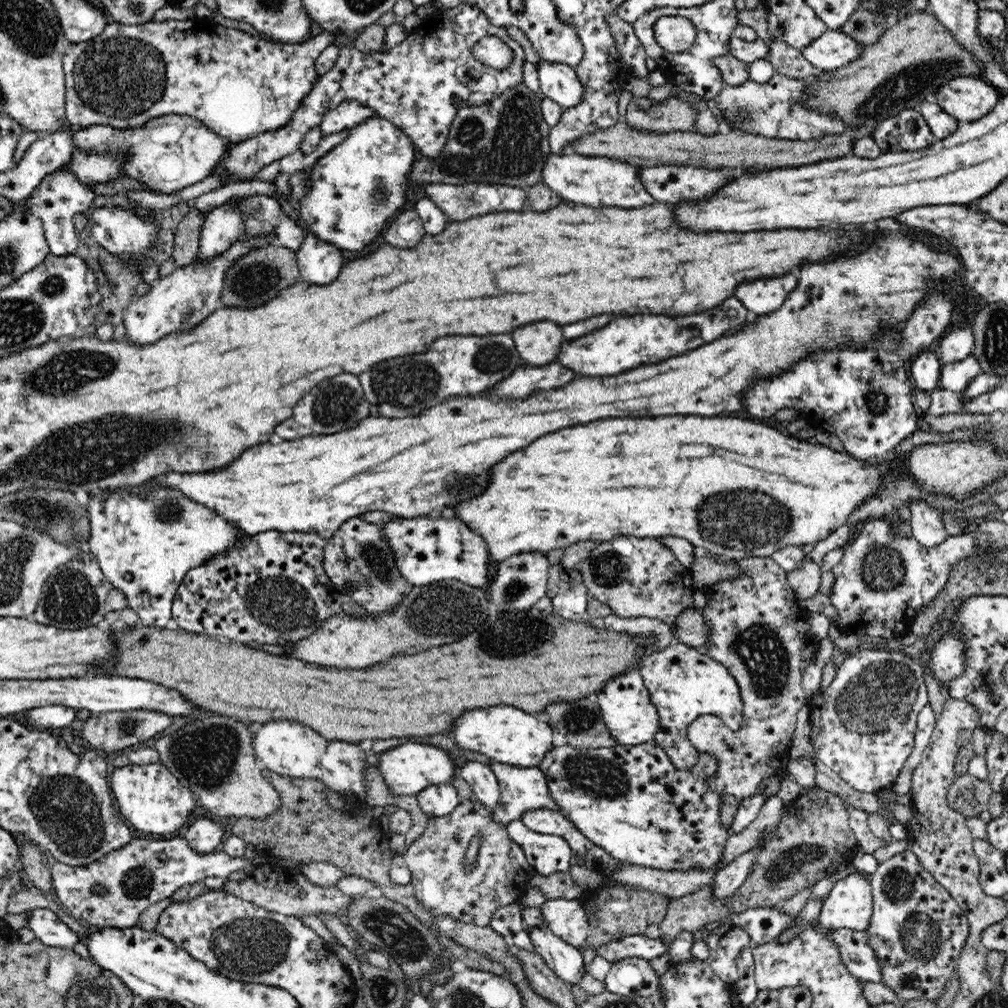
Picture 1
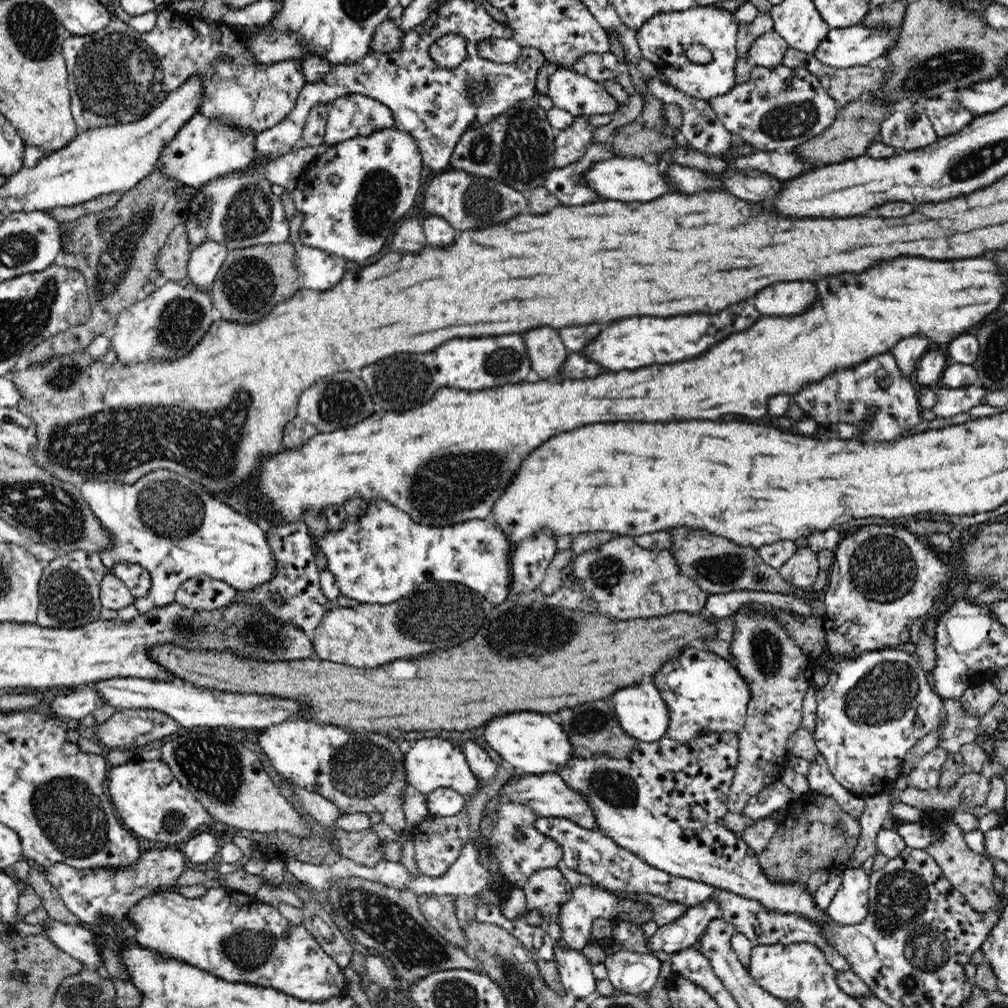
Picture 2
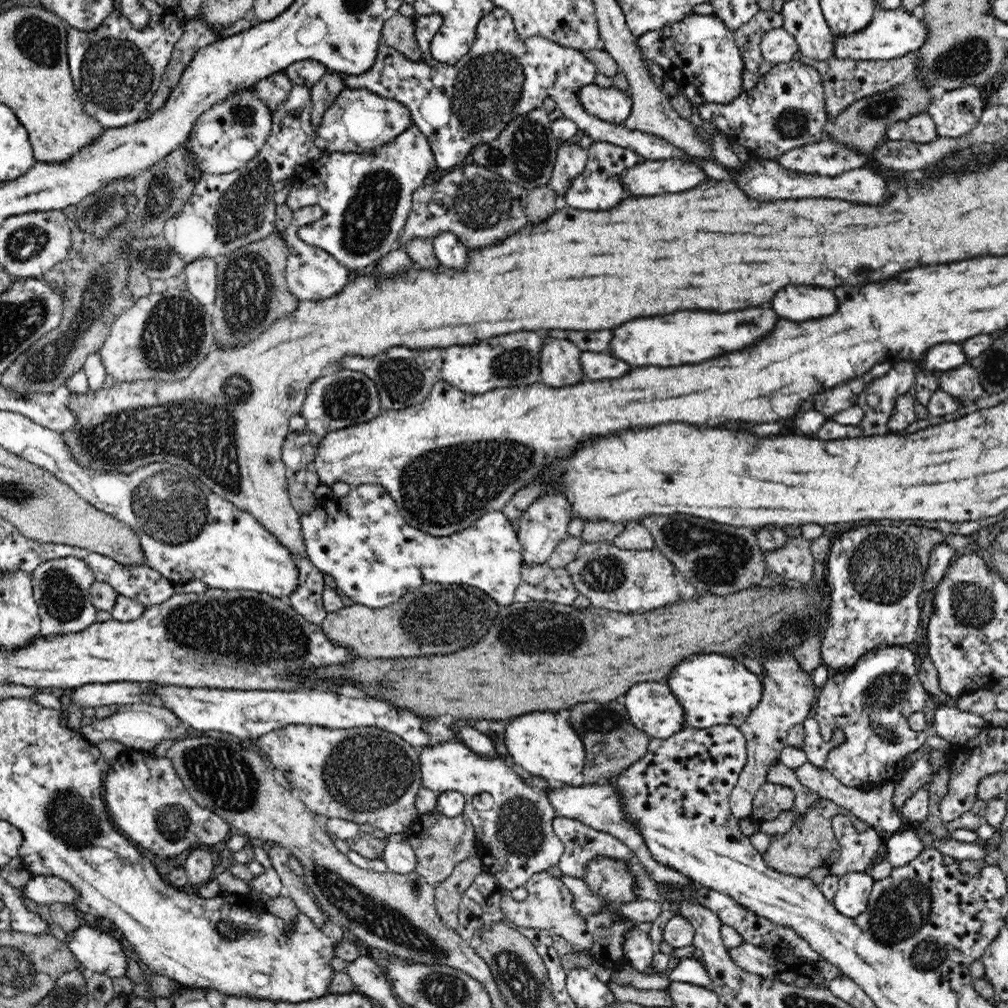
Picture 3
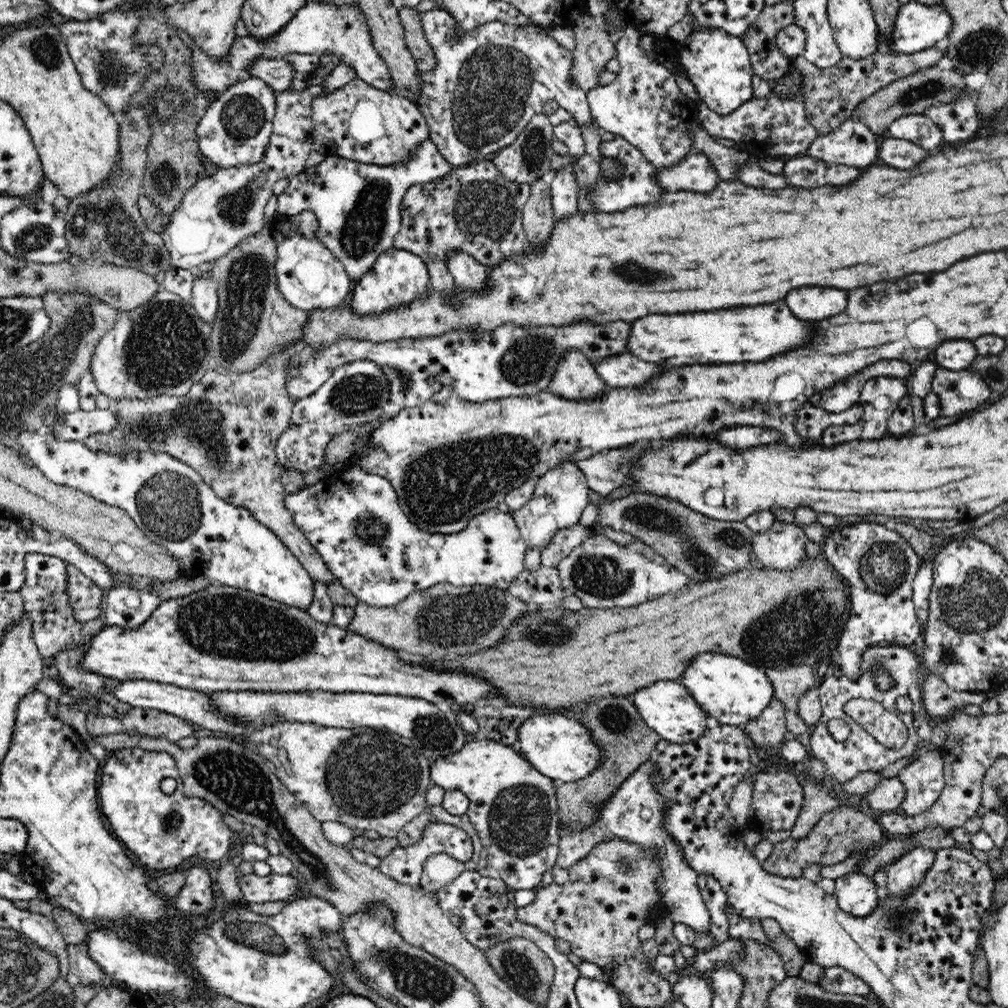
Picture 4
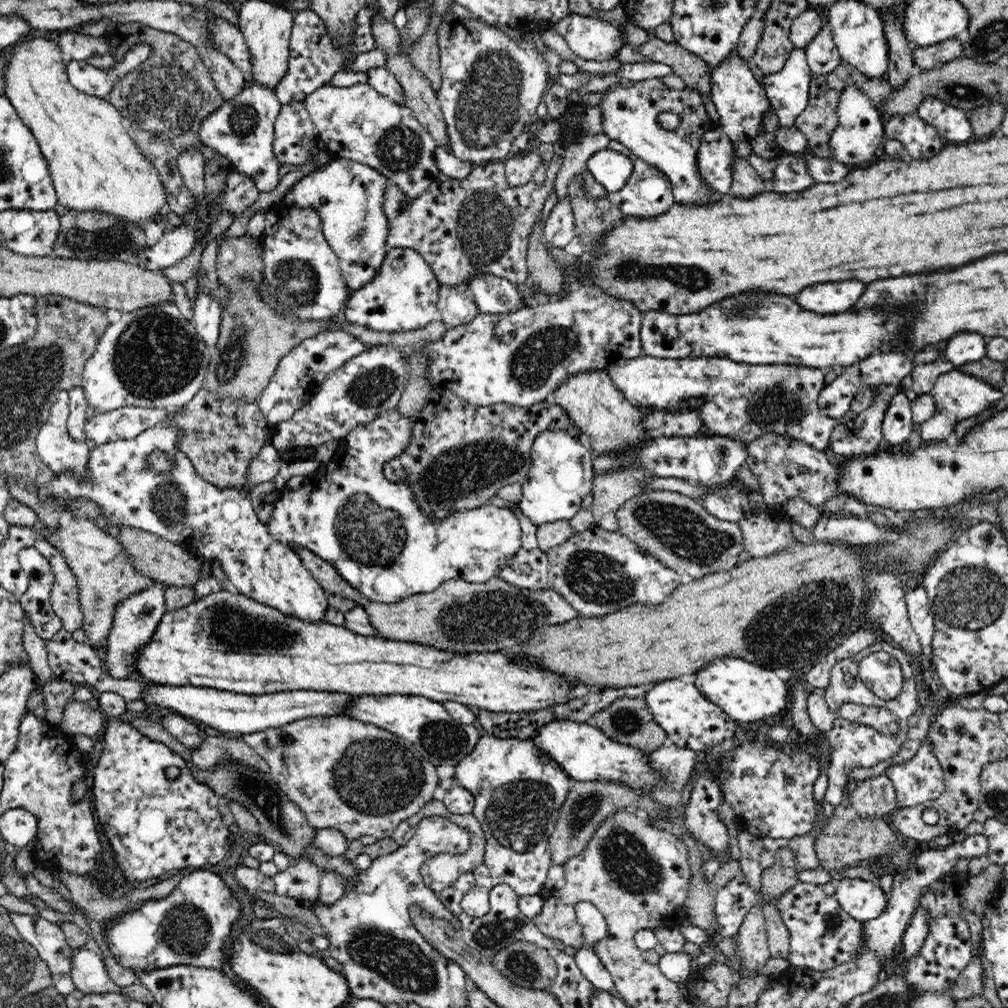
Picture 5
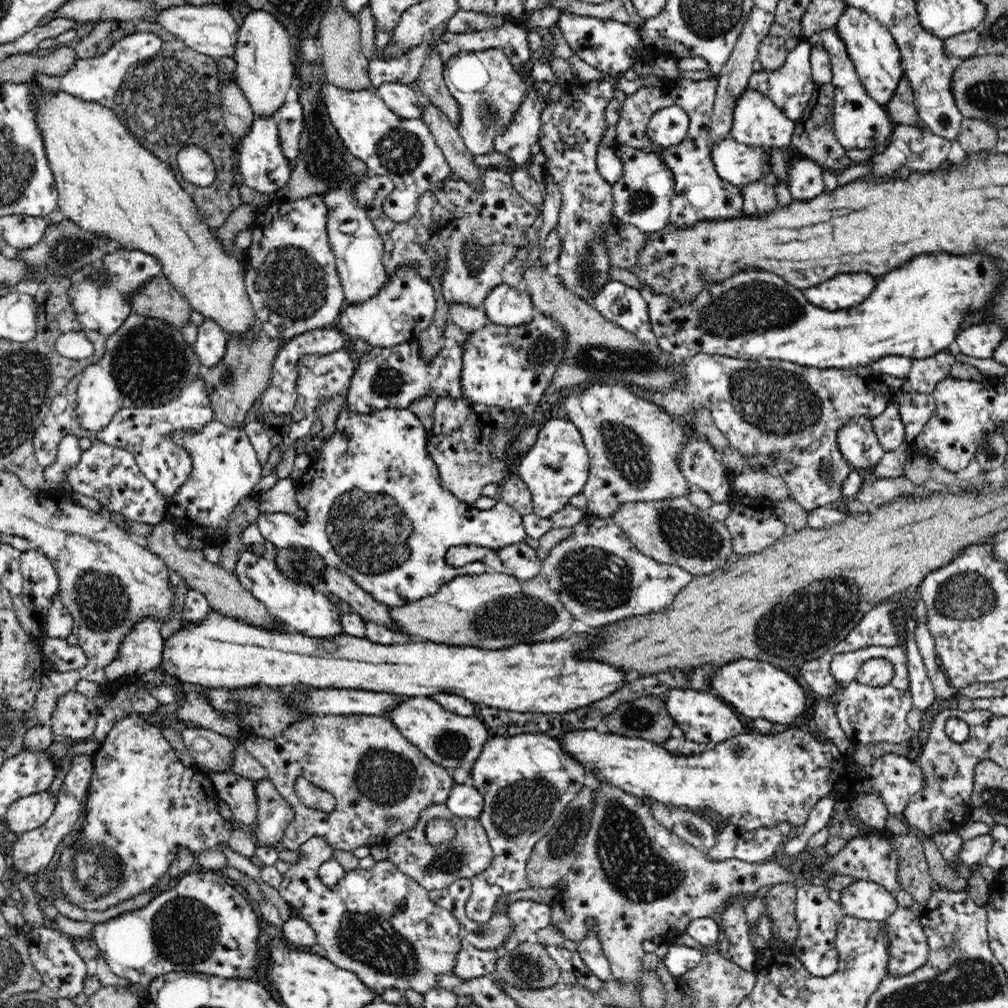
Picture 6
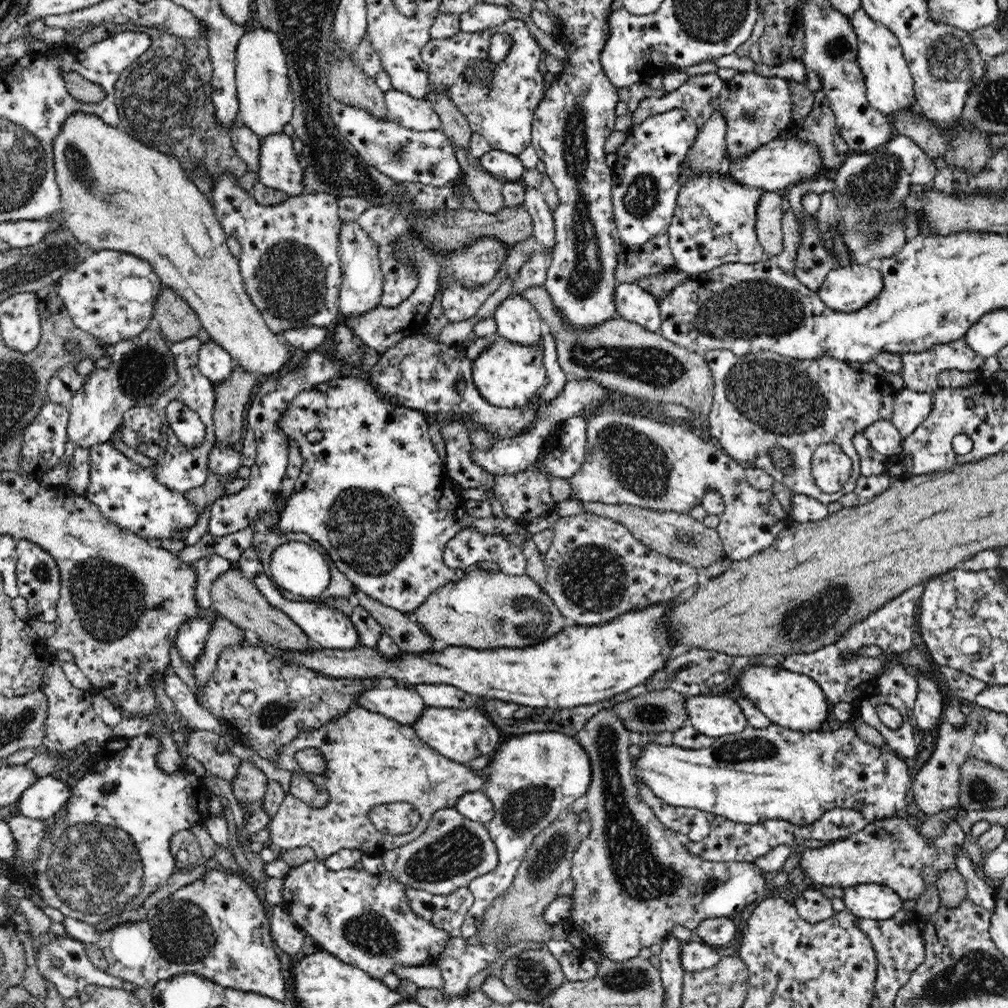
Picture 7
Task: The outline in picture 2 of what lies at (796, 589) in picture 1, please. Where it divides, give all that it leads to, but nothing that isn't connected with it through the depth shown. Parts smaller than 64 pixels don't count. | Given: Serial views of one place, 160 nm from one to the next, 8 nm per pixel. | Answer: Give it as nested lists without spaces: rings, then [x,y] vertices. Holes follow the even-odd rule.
[[[809,547],[797,548],[794,554],[779,570],[783,580],[798,589],[812,587],[819,574],[818,556]]]

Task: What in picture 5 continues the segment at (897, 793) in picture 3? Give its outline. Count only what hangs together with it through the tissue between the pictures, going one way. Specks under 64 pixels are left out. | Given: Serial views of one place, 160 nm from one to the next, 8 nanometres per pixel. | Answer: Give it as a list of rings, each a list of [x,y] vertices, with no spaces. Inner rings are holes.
[[[885,774],[858,781],[849,800],[856,813],[866,819],[882,819],[898,809],[894,785]]]

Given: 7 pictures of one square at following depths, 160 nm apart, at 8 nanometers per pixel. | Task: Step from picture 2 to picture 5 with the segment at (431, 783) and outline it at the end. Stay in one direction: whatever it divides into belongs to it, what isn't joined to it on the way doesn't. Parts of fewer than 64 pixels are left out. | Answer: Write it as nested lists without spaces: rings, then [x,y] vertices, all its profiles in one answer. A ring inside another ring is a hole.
[[[482,735],[473,751],[455,764],[455,784],[472,793],[476,806],[472,812],[485,834],[486,848],[482,864],[474,869],[475,885],[461,900],[461,907],[472,917],[483,917],[490,908],[489,892],[493,886],[507,884],[520,896],[538,895],[547,879],[552,865],[548,838],[554,832],[560,810],[564,805],[573,780],[562,767],[539,751],[532,740],[518,738],[490,738]]]

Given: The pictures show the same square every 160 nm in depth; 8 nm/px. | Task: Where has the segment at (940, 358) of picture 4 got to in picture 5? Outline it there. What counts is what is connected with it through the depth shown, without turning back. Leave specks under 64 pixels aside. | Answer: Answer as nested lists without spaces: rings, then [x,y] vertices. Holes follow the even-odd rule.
[[[956,334],[947,340],[942,357],[948,359],[958,369],[987,356],[987,337],[981,334]]]

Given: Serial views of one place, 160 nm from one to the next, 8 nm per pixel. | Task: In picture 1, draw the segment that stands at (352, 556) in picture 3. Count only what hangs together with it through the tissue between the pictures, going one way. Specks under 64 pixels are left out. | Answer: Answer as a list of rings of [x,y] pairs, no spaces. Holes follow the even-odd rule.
[[[392,515],[390,522],[381,526],[381,531],[391,545],[402,577],[412,588],[454,578],[483,590],[490,580],[488,573],[494,563],[488,558],[486,544],[459,518],[439,515],[408,519]]]

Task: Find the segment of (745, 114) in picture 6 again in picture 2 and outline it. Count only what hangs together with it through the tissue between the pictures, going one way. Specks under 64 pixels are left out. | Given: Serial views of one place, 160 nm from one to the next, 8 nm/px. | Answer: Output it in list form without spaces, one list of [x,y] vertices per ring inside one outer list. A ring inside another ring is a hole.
[[[711,4],[704,8],[655,14],[637,30],[636,41],[643,52],[643,58],[652,62],[656,70],[666,76],[670,85],[690,97],[708,101],[728,94],[737,86],[735,70],[738,62],[738,25],[733,12]],[[696,43],[712,52],[714,58],[709,64],[694,64],[687,58],[686,51]]]

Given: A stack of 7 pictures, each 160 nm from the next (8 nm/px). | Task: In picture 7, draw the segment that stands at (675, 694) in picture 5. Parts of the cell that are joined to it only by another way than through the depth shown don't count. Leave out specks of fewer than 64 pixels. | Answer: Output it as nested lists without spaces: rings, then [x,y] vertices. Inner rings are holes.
[[[689,695],[685,700],[688,720],[700,733],[712,738],[742,732],[748,724],[745,714],[734,696]]]

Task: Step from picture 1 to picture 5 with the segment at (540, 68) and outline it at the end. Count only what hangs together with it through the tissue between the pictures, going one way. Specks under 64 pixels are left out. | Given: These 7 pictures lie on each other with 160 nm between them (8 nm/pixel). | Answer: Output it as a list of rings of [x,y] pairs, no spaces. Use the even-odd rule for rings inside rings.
[[[661,78],[635,82],[634,86],[610,88],[599,103],[602,109],[603,132],[610,140],[621,142],[636,157],[660,170],[668,178],[674,194],[674,202],[690,205],[703,205],[722,197],[712,191],[700,178],[697,154],[704,133],[716,130],[716,124],[709,118],[706,106],[698,91],[689,87],[684,90],[668,88]],[[670,111],[680,117],[678,129],[662,129],[658,116]]]

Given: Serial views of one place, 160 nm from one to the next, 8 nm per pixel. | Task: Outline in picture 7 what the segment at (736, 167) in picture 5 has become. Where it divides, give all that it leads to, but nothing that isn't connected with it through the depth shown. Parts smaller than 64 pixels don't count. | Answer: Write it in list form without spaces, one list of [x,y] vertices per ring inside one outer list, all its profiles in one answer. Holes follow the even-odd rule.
[[[766,191],[757,202],[755,231],[762,249],[769,256],[778,256],[783,249],[782,198],[775,191]]]

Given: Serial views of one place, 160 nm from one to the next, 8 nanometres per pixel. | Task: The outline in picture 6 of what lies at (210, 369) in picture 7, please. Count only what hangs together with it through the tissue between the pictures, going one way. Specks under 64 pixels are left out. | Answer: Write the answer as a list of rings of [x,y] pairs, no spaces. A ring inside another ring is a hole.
[[[205,318],[200,324],[193,344],[204,369],[211,369],[222,360],[226,352],[227,334],[214,319]]]

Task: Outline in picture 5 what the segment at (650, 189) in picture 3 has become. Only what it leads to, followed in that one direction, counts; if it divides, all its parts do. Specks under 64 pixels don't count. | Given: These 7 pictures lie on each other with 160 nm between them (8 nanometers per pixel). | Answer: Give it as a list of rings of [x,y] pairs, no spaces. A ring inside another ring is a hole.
[[[722,128],[708,131],[701,138],[697,154],[698,172],[702,181],[721,196],[731,190],[735,143]]]

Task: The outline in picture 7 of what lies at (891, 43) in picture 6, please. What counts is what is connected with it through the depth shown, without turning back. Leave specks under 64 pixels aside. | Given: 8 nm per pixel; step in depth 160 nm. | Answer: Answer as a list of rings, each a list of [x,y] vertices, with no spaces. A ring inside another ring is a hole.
[[[862,8],[849,16],[849,19],[857,34],[858,65],[862,68],[862,75],[866,81],[866,97],[869,103],[887,117],[896,116],[898,112],[904,112],[904,110],[911,110],[926,118],[918,113],[918,106],[915,106],[914,80],[897,36],[883,24],[870,18],[870,15]]]

